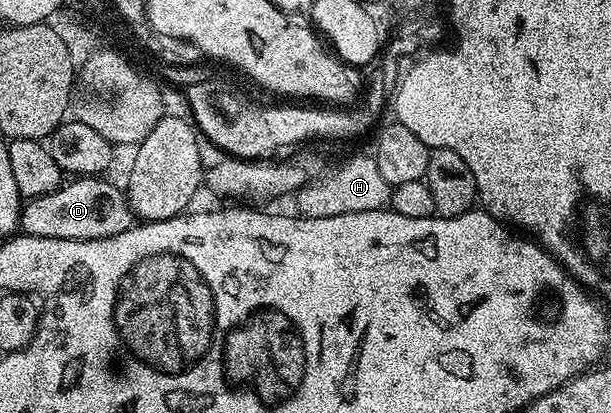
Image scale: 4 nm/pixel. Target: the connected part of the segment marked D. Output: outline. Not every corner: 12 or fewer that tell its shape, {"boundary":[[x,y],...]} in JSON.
{"boundary":[[76,176],[20,207],[20,230],[102,240],[134,225],[128,195]]}

